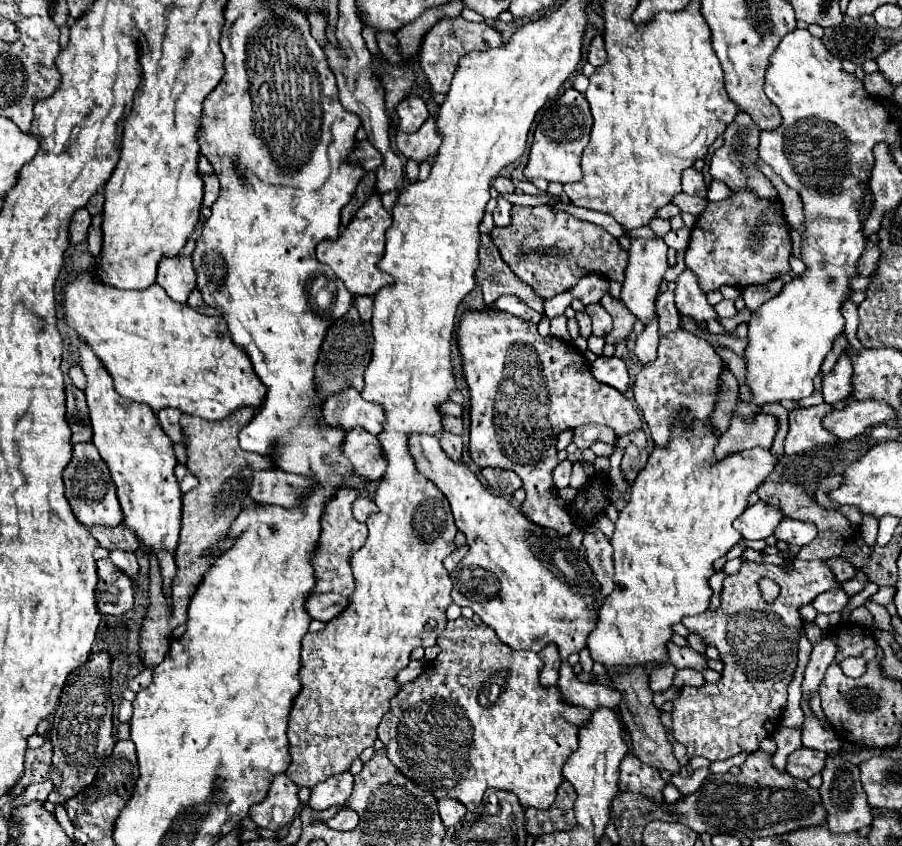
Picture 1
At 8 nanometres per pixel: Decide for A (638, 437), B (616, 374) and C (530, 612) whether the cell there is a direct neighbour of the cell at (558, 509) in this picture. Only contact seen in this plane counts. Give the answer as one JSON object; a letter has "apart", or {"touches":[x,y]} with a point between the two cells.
{"A":{"touches":[630,432]},"B":{"touches":[602,383]},"C":{"touches":[542,525]}}

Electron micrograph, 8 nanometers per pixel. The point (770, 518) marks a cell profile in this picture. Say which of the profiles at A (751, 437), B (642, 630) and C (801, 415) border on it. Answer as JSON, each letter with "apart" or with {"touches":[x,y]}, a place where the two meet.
{"A":"apart","B":{"touches":[735,519]},"C":"apart"}

